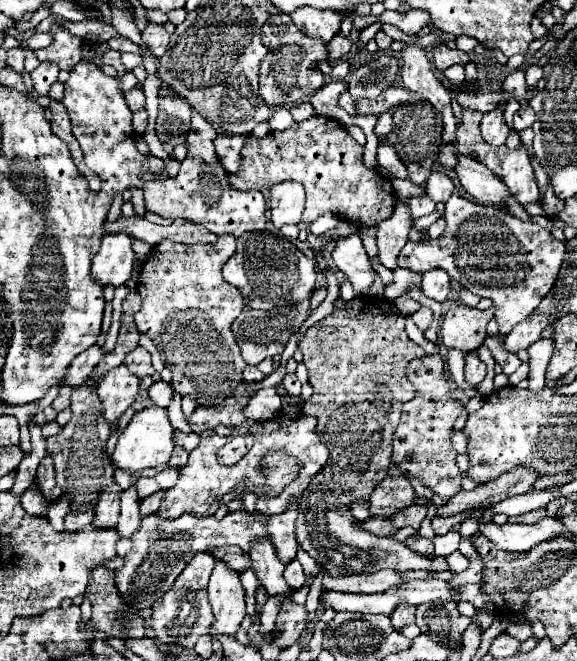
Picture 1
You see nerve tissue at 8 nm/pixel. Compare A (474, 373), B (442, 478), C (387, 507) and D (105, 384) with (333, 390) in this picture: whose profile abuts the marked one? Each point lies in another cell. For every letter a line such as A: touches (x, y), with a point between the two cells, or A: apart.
A: apart
B: touches (402, 407)
C: touches (377, 484)
D: apart

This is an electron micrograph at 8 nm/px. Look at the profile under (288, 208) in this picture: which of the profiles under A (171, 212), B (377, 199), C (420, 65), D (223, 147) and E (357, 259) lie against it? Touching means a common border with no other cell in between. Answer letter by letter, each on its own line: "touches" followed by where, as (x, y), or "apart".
A: touches (268, 211)
B: touches (304, 192)
C: apart
D: apart
E: apart

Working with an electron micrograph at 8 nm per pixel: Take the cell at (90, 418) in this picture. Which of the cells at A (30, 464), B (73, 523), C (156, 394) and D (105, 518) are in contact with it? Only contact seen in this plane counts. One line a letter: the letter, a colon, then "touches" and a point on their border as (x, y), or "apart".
A: touches (45, 447)
B: touches (82, 511)
C: apart
D: touches (101, 492)

